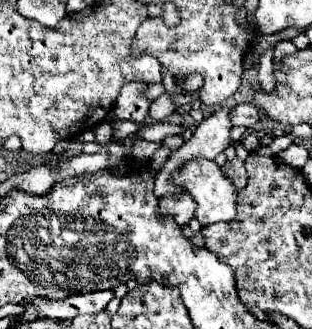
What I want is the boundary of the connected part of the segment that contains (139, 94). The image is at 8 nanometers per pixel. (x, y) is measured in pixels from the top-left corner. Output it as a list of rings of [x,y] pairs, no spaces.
[[[139,81],[127,83],[119,93],[119,99],[115,101],[113,113],[119,119],[131,119],[143,123],[147,119],[147,111],[151,105],[151,99],[145,95],[147,89],[149,89],[147,83],[139,83]]]

